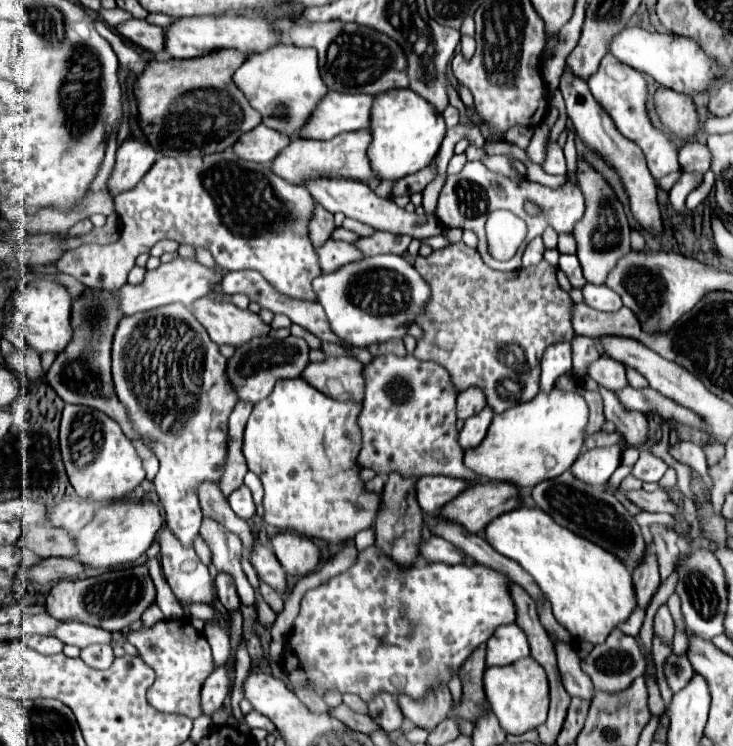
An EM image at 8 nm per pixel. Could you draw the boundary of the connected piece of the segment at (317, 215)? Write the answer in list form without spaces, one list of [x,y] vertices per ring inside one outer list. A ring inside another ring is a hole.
[[[320,204],[314,206],[314,212],[312,212],[312,220],[308,222],[308,238],[314,246],[320,246],[324,244],[330,234],[334,230],[334,216],[324,210]]]

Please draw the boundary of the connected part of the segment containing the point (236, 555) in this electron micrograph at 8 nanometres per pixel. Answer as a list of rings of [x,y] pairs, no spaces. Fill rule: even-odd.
[[[204,518],[202,528],[200,528],[200,536],[212,552],[212,564],[220,572],[228,572],[234,576],[240,602],[242,604],[256,604],[254,588],[250,586],[250,582],[242,570],[242,564],[240,564],[240,558],[244,556],[244,546],[242,546],[238,534],[232,534],[226,526],[216,522],[214,518]]]

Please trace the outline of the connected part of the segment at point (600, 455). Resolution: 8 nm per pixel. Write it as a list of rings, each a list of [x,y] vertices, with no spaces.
[[[610,446],[582,452],[570,470],[576,478],[588,482],[590,486],[604,486],[618,466],[620,466],[620,448]]]

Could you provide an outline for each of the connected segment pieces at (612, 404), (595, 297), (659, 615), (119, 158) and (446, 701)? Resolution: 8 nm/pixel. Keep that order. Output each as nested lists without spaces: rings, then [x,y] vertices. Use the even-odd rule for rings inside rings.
[[[600,388],[600,394],[604,398],[604,416],[616,424],[616,430],[622,432],[622,436],[626,438],[626,444],[630,448],[642,448],[650,444],[646,414],[626,412],[622,404],[616,400],[612,390]]]
[[[586,284],[582,288],[582,294],[584,294],[584,302],[594,308],[594,310],[600,310],[600,312],[618,312],[622,308],[622,300],[620,296],[610,290],[608,286],[596,286],[596,284]]]
[[[662,604],[654,616],[654,632],[658,636],[664,636],[664,640],[672,640],[674,636],[674,620],[666,604]]]
[[[130,136],[124,140],[116,152],[116,166],[112,178],[108,182],[110,194],[116,196],[124,190],[130,190],[138,184],[138,180],[152,168],[156,162],[158,150],[146,140],[138,136]]]
[[[440,688],[434,694],[430,692],[428,698],[424,698],[422,702],[416,702],[408,696],[400,696],[398,704],[404,718],[414,722],[414,726],[434,730],[448,716],[452,708],[452,694],[448,688]]]

